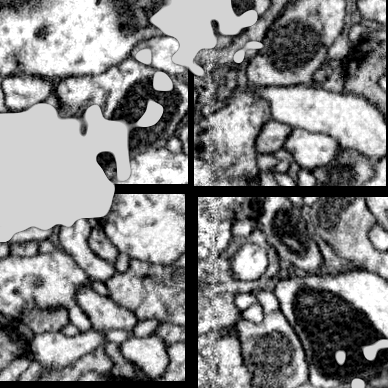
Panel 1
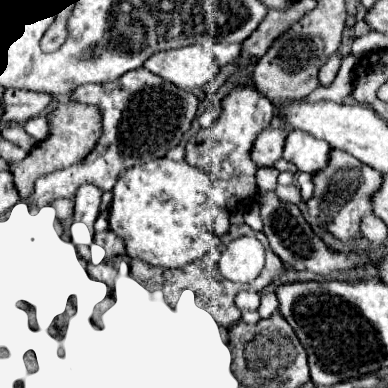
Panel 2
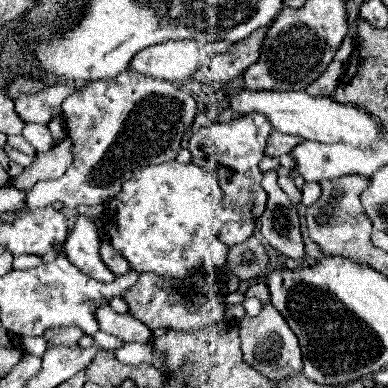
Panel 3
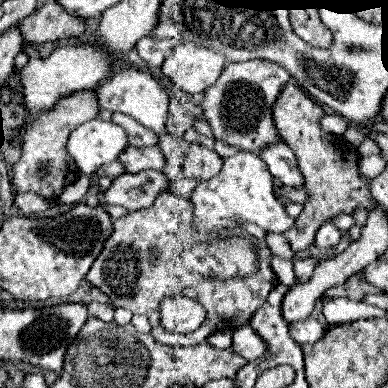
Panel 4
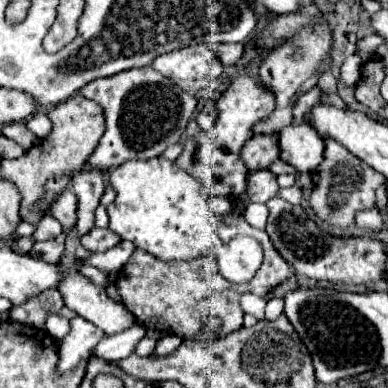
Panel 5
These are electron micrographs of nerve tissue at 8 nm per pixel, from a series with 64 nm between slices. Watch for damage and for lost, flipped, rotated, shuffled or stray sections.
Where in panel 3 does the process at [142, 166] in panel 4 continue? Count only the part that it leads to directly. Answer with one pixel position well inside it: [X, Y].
[279, 144]

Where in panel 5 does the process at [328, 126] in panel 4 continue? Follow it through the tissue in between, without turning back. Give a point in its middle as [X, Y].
[40, 124]

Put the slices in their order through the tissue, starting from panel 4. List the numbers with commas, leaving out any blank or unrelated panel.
4, 5, 2, 1, 3

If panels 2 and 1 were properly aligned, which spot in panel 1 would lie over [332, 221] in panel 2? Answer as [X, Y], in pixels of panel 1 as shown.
[335, 223]

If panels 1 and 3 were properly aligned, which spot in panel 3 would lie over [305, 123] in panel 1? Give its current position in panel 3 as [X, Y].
[307, 131]

